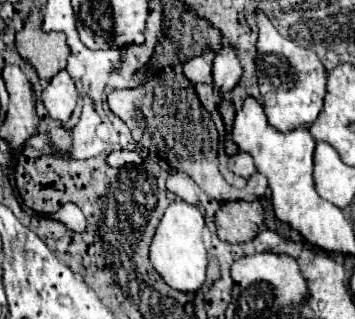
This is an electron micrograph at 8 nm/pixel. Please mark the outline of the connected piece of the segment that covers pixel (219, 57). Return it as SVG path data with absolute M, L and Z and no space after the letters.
M221 46L221 50L215 54L215 60L213 60L213 84L225 92L233 90L241 74L243 74L243 68L241 68L235 48Z

